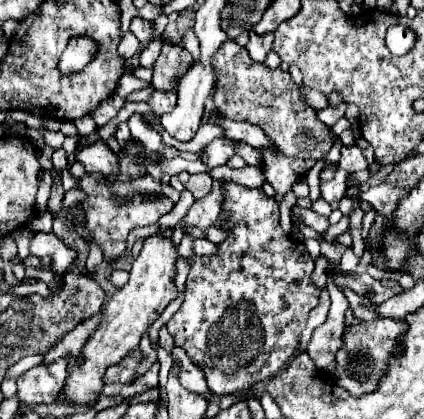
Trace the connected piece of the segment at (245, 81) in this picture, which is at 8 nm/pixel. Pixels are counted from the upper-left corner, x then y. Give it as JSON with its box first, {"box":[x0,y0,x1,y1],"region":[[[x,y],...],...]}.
{"box":[212,40,336,202],"region":[[[226,40],[220,46],[220,52],[212,56],[212,66],[216,68],[216,86],[212,96],[216,110],[230,120],[260,126],[268,140],[276,144],[276,150],[262,150],[262,174],[276,190],[276,200],[280,202],[282,194],[286,194],[298,178],[304,178],[306,172],[328,154],[336,136],[318,120],[316,112],[302,102],[298,84],[288,72],[280,68],[270,70],[264,64],[252,62],[246,48],[238,46],[234,40]]]}

